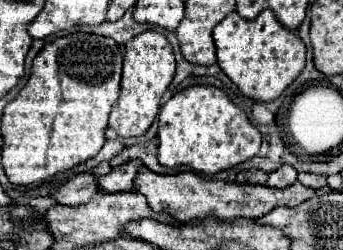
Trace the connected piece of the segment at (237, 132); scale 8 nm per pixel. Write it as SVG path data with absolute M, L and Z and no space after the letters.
M189 86L177 92L159 112L159 162L167 168L187 166L197 174L213 176L259 154L261 132L249 122L221 88Z

